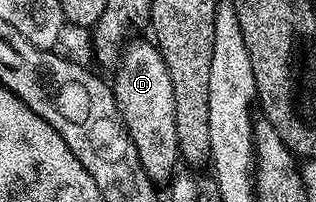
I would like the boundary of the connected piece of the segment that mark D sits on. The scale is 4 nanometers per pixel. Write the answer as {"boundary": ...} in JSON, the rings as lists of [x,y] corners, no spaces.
{"boundary":[[[153,40],[133,41],[123,49],[121,61],[113,74],[115,77],[114,81],[112,80],[112,88],[116,107],[136,147],[136,155],[140,155],[140,167],[144,167],[150,181],[166,183],[175,176],[179,168],[177,165],[180,165],[172,79],[162,58],[163,52]]]}

